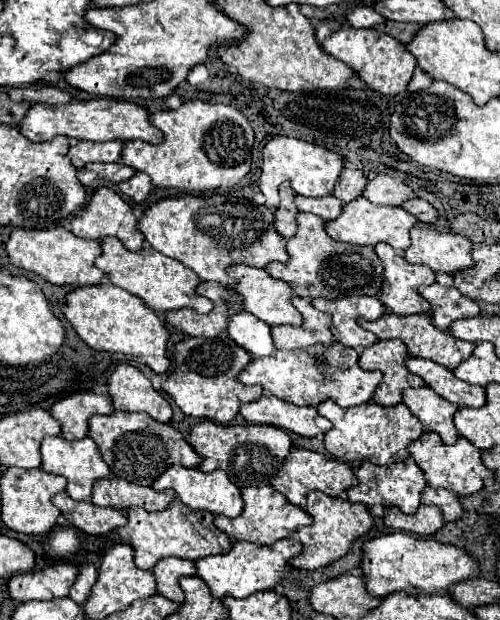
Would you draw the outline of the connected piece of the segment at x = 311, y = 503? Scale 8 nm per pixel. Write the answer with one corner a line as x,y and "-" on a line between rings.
311,492
307,494
305,506
303,510
313,518
311,526
303,526
297,530
297,536
303,544
301,554
297,554
295,558
291,558
291,566
301,568
301,570
315,570
315,568
323,568
327,564
331,564
333,560
345,556
351,548
351,544
369,532
369,528
373,526
373,518
367,512
367,506
363,504
351,504
349,500
341,500
341,498
331,498
323,492

